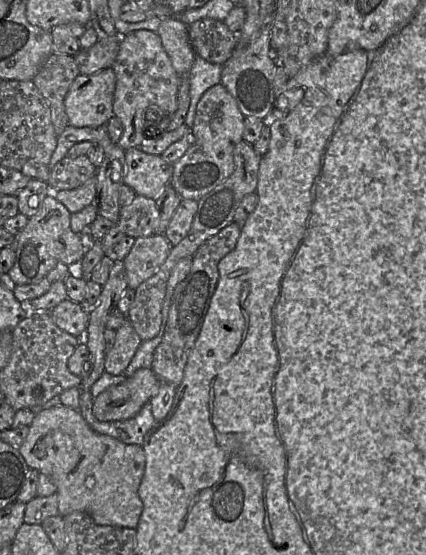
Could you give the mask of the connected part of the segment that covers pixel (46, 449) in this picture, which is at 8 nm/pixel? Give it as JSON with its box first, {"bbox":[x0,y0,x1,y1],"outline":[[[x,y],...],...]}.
{"bbox":[18,405,145,528],"outline":[[[58,405],[35,414],[27,438],[18,450],[31,469],[46,474],[56,485],[59,515],[66,516],[80,511],[87,513],[98,525],[137,528],[143,511],[138,488],[145,471],[145,452],[141,445],[125,444],[99,434],[89,426],[78,410]]]}

